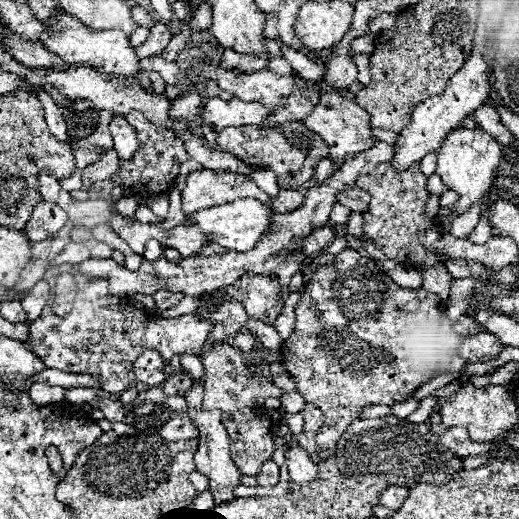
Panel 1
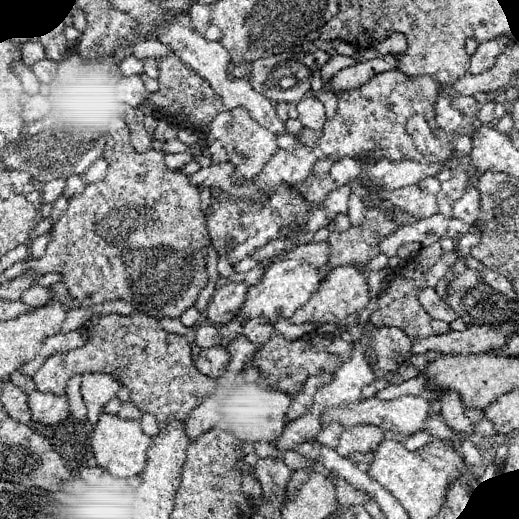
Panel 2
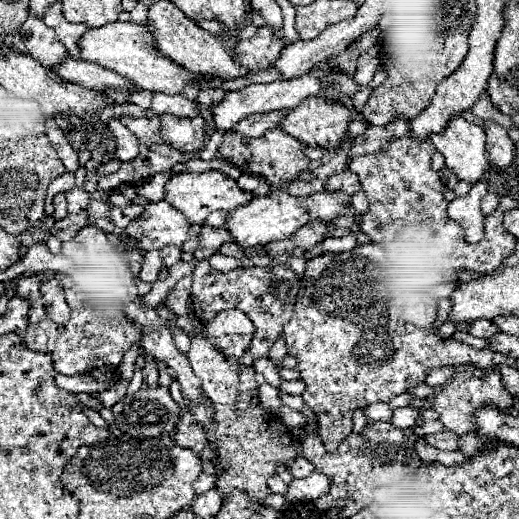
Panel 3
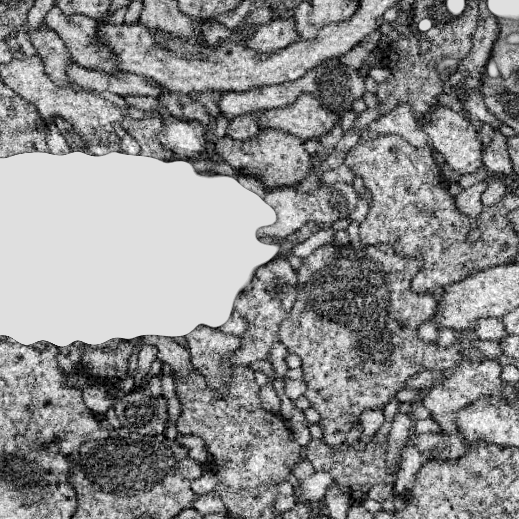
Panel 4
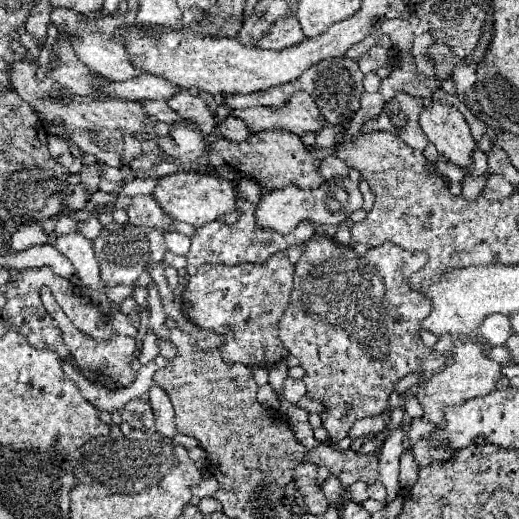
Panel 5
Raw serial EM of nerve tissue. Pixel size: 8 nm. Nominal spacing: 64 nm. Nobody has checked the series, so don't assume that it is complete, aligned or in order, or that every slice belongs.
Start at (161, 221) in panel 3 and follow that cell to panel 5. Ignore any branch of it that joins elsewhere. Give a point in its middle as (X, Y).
(144, 212)

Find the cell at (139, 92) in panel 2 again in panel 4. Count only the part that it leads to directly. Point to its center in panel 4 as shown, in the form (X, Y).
(302, 470)

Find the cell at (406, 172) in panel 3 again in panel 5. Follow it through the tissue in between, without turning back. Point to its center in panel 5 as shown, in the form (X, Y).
(414, 208)

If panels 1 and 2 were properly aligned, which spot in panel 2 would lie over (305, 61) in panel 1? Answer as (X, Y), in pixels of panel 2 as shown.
(308, 457)

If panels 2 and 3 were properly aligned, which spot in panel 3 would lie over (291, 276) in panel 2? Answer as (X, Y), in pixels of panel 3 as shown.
(239, 231)

